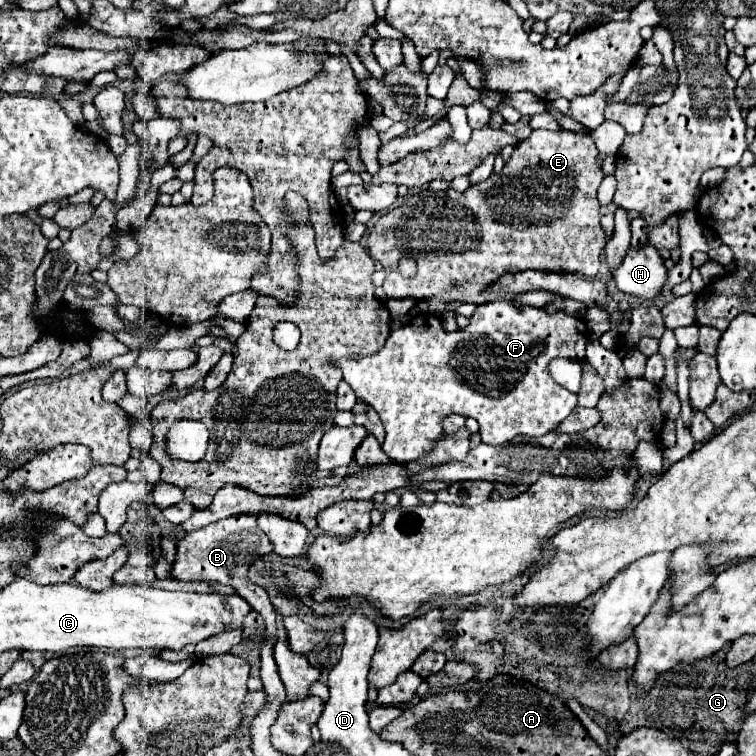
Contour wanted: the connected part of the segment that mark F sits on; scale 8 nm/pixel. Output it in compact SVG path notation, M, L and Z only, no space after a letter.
M495 300L495 302L487 302L487 304L481 304L477 306L477 310L473 312L471 316L471 322L465 330L457 330L457 332L445 332L443 326L441 326L441 320L437 320L435 316L421 316L421 318L413 318L411 324L399 328L399 330L393 330L385 342L385 346L373 354L373 356L365 356L365 358L359 358L359 356L351 356L347 358L345 362L337 362L335 366L341 370L343 374L343 380L353 388L353 392L357 394L357 398L365 404L369 404L381 418L383 422L383 428L385 428L385 442L381 444L383 452L391 458L391 462L395 464L409 464L409 462L417 462L421 458L425 458L427 454L433 452L435 448L435 442L443 436L443 418L449 416L449 414L461 414L465 418L475 418L481 426L481 440L485 444L491 444L491 446L499 446L499 444L505 444L505 442L511 442L513 438L517 436L543 436L547 434L549 430L553 430L559 422L563 422L571 412L573 408L577 406L577 394L569 392L567 388L563 388L561 384L557 384L551 374L549 374L549 362L555 360L555 358L571 358L571 360L583 360L585 358L585 346L587 346L587 338L589 338L589 330L587 330L587 324L583 318L575 318L575 316L569 316L565 312L555 312L555 314L547 314L543 308L533 308L533 306L515 306L515 302L511 300Z

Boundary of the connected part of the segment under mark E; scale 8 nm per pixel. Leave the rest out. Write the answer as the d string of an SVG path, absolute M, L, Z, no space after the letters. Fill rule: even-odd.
M533 130L533 134L515 148L503 170L491 174L487 182L471 186L463 194L449 188L443 192L425 190L409 196L403 206L381 216L367 238L371 256L375 256L388 271L387 280L382 285L387 298L425 300L449 288L481 292L499 276L529 268L595 278L601 264L601 252L607 244L599 224L601 212L597 188L603 180L603 172L597 164L597 154L599 150L591 136L565 130ZM401 256L413 256L417 260L415 278L399 274Z

